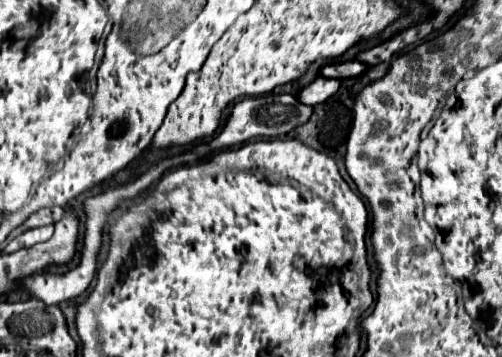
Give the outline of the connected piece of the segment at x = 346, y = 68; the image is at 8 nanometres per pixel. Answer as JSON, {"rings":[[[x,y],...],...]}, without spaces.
{"rings":[[[346,61],[346,63],[332,63],[322,67],[324,77],[336,77],[336,79],[348,79],[348,77],[358,77],[368,69],[368,65],[360,61]]]}

